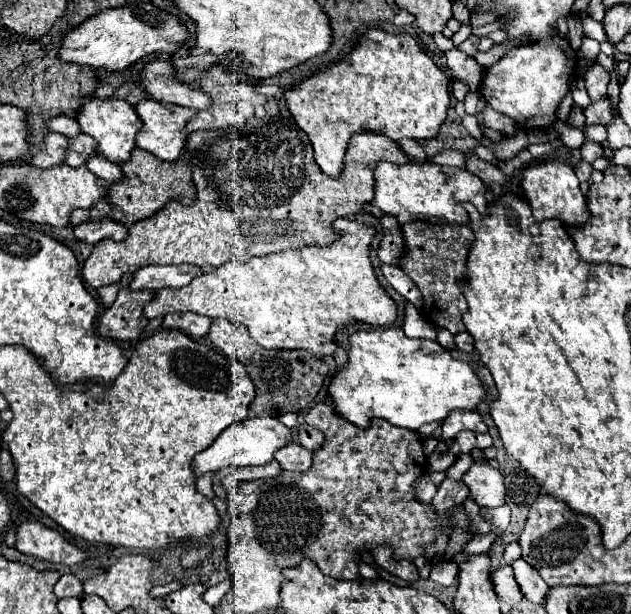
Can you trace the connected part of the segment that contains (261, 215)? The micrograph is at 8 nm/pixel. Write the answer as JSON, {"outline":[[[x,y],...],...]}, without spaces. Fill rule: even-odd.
{"outline":[[[278,102],[270,114],[254,116],[242,132],[230,132],[230,128],[224,130],[202,130],[192,132],[186,138],[184,152],[190,156],[190,168],[192,168],[192,180],[196,184],[198,196],[194,204],[182,206],[180,202],[166,204],[160,212],[156,212],[150,218],[138,220],[128,228],[128,236],[122,242],[114,240],[102,240],[94,244],[92,254],[84,262],[82,276],[84,280],[94,286],[108,286],[120,280],[124,272],[136,272],[142,266],[148,264],[192,264],[200,268],[216,268],[228,262],[232,256],[238,260],[250,260],[252,256],[266,256],[268,252],[276,252],[276,244],[272,244],[278,236],[278,246],[282,248],[302,248],[306,244],[316,246],[328,246],[336,240],[336,232],[332,230],[332,222],[342,216],[354,216],[362,212],[362,206],[368,204],[374,198],[374,164],[387,161],[394,164],[406,164],[411,161],[394,140],[382,136],[382,134],[370,134],[360,132],[350,138],[350,144],[346,148],[346,168],[342,168],[342,176],[330,178],[326,176],[318,164],[314,162],[312,144],[294,122],[288,108]],[[288,220],[310,220],[310,234],[308,236],[296,236],[286,226]]]}

